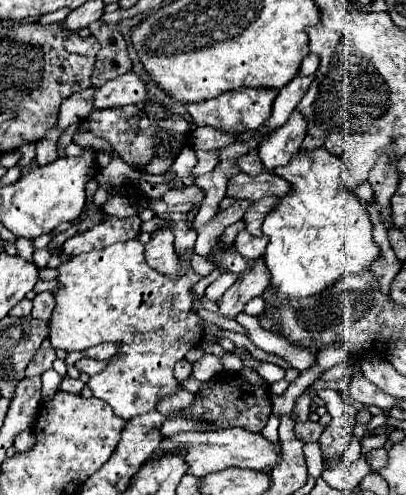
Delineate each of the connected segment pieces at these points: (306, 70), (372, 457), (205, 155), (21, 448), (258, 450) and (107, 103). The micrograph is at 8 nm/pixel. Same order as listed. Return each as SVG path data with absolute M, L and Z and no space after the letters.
M315 54L305 56L305 60L301 62L301 68L299 68L299 76L313 76L317 66L319 66L319 58Z
M371 450L367 452L367 460L371 464L371 470L379 470L387 462L387 450Z
M197 150L197 166L193 168L195 174L203 174L203 172L211 172L217 164L217 154L215 152L203 152L203 150Z
M27 429L15 437L14 447L17 452L26 452L32 448L36 440L33 434L31 429Z
M223 428L223 430L213 430L213 432L201 432L201 434L199 432L179 432L171 438L165 438L153 456L161 456L161 454L175 452L181 448L187 448L189 474L195 474L195 476L219 472L219 470L225 470L231 466L253 468L253 470L263 470L263 468L273 470L279 466L279 462L283 458L281 442L271 442L263 434L241 430L241 428Z
M137 72L121 74L111 82L105 82L95 92L95 108L113 108L125 104L143 104L147 98L147 84Z

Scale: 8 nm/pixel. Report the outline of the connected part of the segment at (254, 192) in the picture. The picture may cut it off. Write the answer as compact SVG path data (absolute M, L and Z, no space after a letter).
M263 172L259 176L247 176L247 174L235 174L229 180L227 196L233 198L247 198L247 200L261 200L265 196L277 196L283 198L291 194L291 184L285 178L277 178L275 174Z

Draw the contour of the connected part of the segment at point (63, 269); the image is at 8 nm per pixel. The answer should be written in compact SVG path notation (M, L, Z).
M135 238L79 254L59 264L59 290L53 294L55 310L49 320L49 340L55 348L73 352L101 342L121 344L121 354L115 354L101 374L91 376L87 386L123 420L157 410L163 398L181 390L173 366L203 334L189 296L189 288L197 284L201 276L193 272L189 258L179 254L185 262L185 274L179 280L171 280L147 266L143 250L145 246Z

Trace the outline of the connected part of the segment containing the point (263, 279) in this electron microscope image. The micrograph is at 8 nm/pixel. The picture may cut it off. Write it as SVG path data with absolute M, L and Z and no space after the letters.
M259 258L253 266L253 270L249 270L241 280L237 280L219 300L219 310L217 314L221 318L235 318L237 314L243 312L245 304L255 298L261 296L265 292L265 288L269 286L269 274L267 274L267 266L263 262L263 258Z

